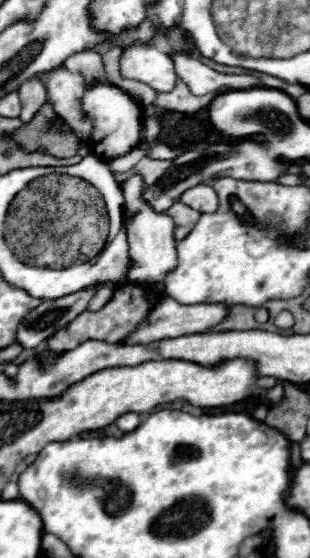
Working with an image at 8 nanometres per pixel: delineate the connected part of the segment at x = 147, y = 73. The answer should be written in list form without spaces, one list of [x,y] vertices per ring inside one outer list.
[[[136,44],[124,48],[120,68],[122,76],[144,82],[156,92],[172,92],[178,82],[172,56],[160,52],[152,44]]]

